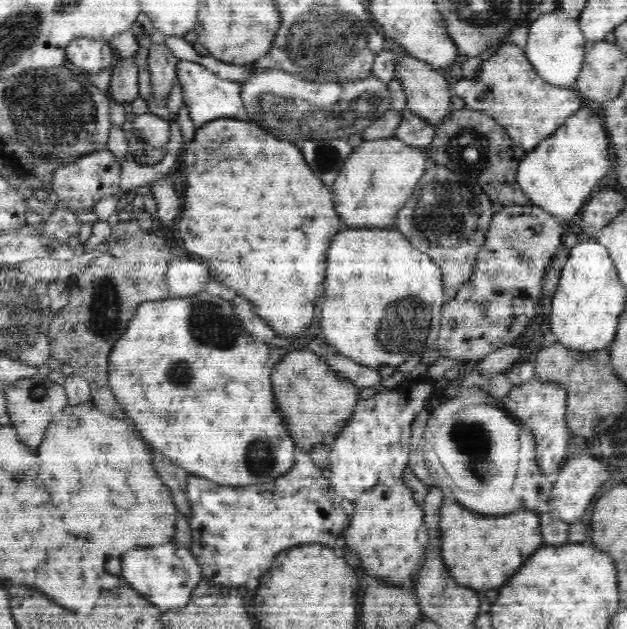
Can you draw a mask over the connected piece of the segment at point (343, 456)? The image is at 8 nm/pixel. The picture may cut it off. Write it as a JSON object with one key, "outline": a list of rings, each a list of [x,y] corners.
{"outline":[[[420,379],[411,383],[408,393],[400,393],[400,389],[388,390],[388,393],[373,395],[371,398],[359,400],[355,404],[354,413],[340,432],[340,437],[332,443],[327,461],[330,468],[329,485],[341,495],[344,500],[354,502],[363,491],[374,486],[391,486],[400,480],[406,466],[409,465],[411,441],[411,425],[420,411],[426,410],[431,397],[435,396],[434,383],[429,379]]]}

